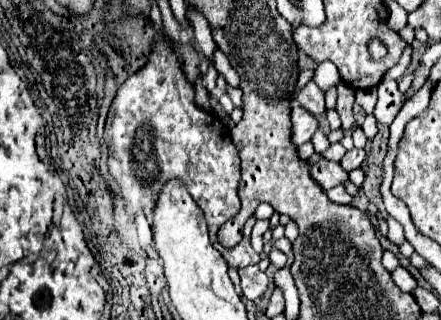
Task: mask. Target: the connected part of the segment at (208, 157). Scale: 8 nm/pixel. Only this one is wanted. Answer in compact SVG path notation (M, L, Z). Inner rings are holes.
M164 40L156 42L148 64L118 88L106 118L104 140L110 150L110 174L118 182L126 210L132 218L136 214L150 218L156 196L166 180L180 178L188 186L192 198L198 204L204 204L212 244L222 258L238 270L260 262L260 256L250 246L250 232L256 224L254 216L248 218L242 240L234 248L224 248L216 238L218 228L240 210L238 150L230 140L230 130L220 122L220 118L200 110L194 104L194 88L190 82L186 82L176 54Z

